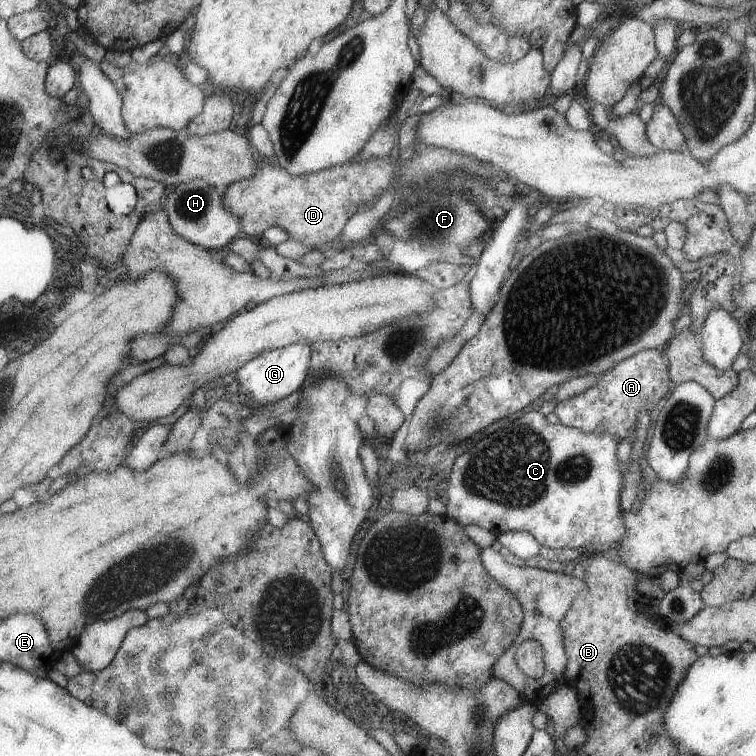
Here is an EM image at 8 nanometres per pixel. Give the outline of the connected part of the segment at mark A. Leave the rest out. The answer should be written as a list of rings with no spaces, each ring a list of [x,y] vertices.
[[[650,349],[647,351],[639,351],[637,354],[623,359],[619,363],[615,363],[610,371],[605,371],[596,383],[587,387],[579,394],[570,396],[569,398],[560,400],[552,410],[553,414],[558,418],[560,425],[580,430],[584,433],[602,432],[614,437],[617,442],[623,440],[631,434],[635,428],[637,420],[637,410],[645,408],[650,411],[669,390],[669,378],[667,378],[668,366],[665,366],[665,358],[661,356],[659,349]]]

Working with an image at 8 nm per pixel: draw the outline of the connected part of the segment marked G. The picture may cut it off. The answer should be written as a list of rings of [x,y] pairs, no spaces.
[[[295,343],[261,352],[235,371],[238,392],[234,398],[262,405],[274,403],[289,396],[293,391],[302,387],[302,382],[306,379],[309,370],[309,358],[310,344],[307,343]]]

